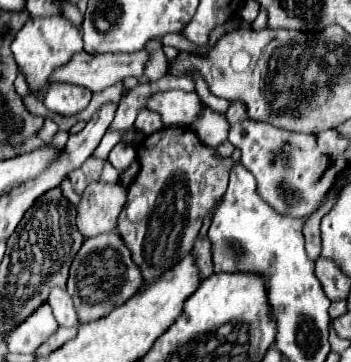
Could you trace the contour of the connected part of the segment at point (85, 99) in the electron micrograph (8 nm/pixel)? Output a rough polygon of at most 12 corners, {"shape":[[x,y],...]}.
{"shape":[[57,83],[43,103],[59,115],[77,115],[91,101],[85,87]]}

